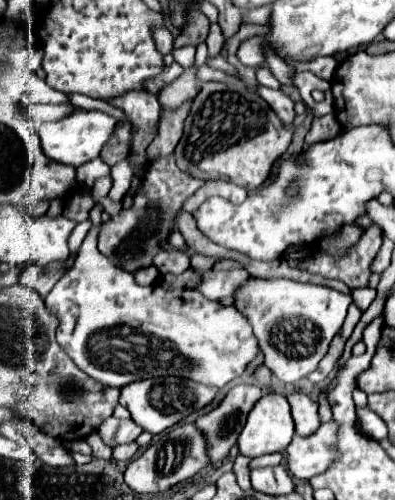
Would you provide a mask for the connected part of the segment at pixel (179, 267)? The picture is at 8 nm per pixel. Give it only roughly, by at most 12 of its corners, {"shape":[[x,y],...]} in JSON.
{"shape":[[161,252],[155,256],[159,272],[183,274],[189,258]]}

